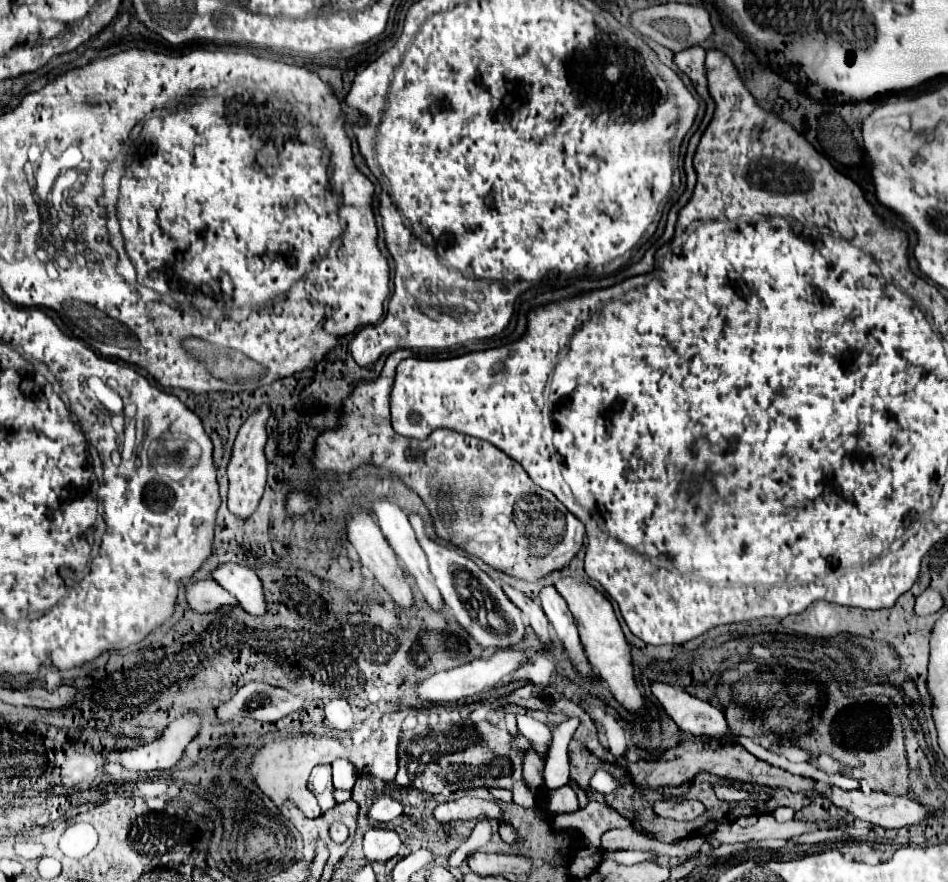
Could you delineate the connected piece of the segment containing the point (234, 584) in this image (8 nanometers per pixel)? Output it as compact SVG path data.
M220 563L212 571L212 577L226 591L230 591L250 615L264 615L266 613L262 585L260 585L260 579L252 567L246 567L240 563Z

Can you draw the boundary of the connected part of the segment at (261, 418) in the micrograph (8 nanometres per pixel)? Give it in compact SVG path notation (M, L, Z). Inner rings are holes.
M262 403L254 409L254 413L244 421L240 427L240 433L234 443L232 459L228 465L228 479L230 479L230 491L228 491L228 509L240 517L248 519L256 505L260 503L264 485L266 485L266 457L264 457L264 443L266 443L266 423L270 417L270 405Z

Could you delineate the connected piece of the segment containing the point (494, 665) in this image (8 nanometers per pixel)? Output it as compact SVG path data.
M508 647L508 649L498 649L494 655L490 657L478 657L466 665L460 665L456 669L450 669L450 671L440 671L436 675L432 675L428 681L424 681L420 687L418 687L418 697L426 699L426 701L432 701L432 703L440 703L444 705L444 701L460 701L462 697L470 697L470 695L476 695L476 693L482 693L486 689L492 689L492 687L500 687L500 685L506 685L510 675L520 667L524 665L526 661L530 659L530 655L526 651L522 651L520 647Z

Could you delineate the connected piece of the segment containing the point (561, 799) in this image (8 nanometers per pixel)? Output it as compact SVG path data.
M564 785L564 787L560 787L560 789L550 791L548 807L550 807L550 811L552 811L554 815L578 811L578 799L576 799L574 789L572 789L570 785Z

